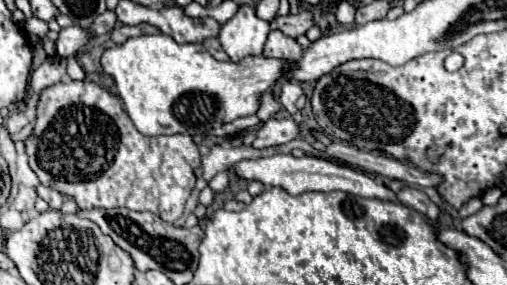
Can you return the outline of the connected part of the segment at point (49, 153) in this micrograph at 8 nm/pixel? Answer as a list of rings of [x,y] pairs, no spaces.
[[[88,80],[58,82],[40,94],[38,118],[26,140],[26,154],[38,180],[60,194],[72,196],[82,210],[130,208],[136,212],[154,212],[164,222],[176,222],[182,216],[184,204],[196,184],[194,168],[200,166],[198,146],[188,134],[142,136],[122,110],[120,100]]]

